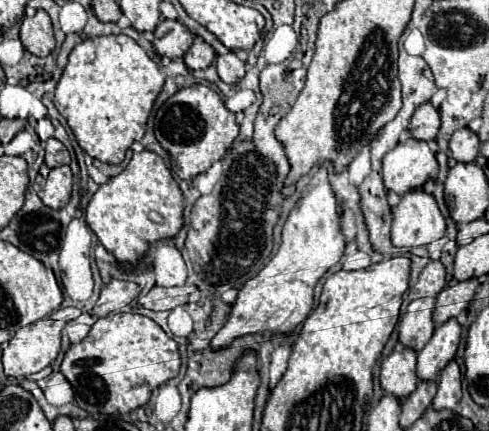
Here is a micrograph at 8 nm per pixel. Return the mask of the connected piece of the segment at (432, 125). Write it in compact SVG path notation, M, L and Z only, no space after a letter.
M424 102L422 106L416 108L412 122L410 122L410 132L418 140L434 140L440 130L440 114L438 108L434 108L430 102Z

